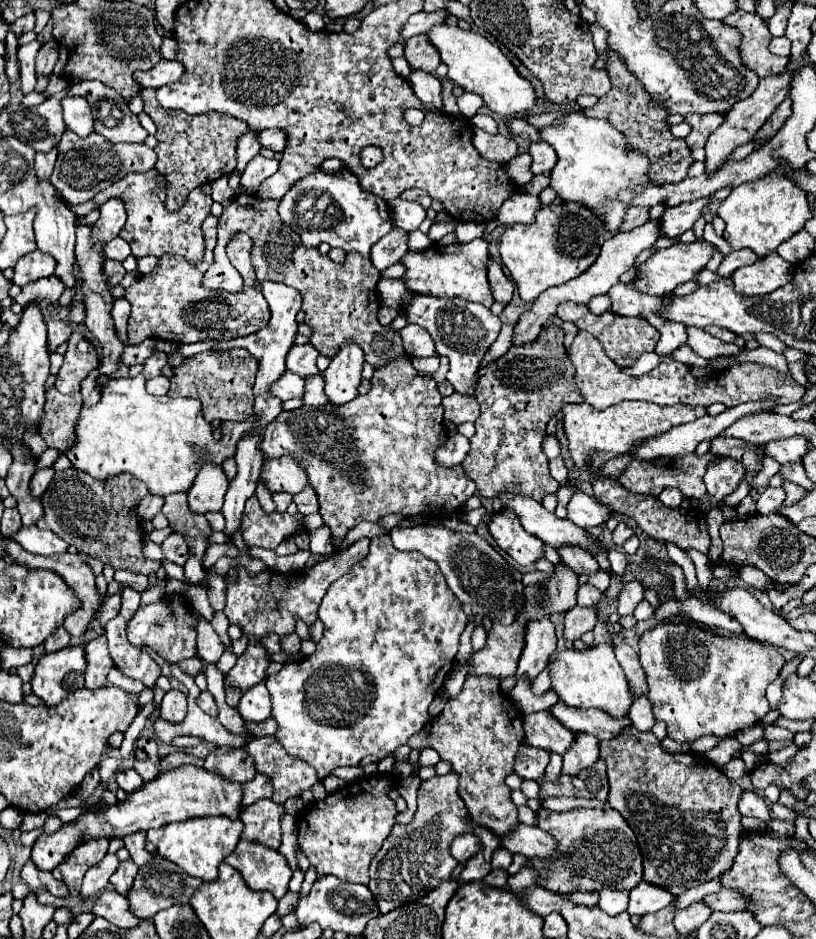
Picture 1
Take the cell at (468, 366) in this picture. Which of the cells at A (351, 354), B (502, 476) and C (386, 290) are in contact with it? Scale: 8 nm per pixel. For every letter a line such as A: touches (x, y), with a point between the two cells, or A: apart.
A: apart
B: touches (476, 382)
C: touches (406, 302)

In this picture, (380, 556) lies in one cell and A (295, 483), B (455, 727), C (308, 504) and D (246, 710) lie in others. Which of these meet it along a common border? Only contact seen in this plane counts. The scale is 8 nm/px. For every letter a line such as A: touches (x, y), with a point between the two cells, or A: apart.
A: apart
B: touches (414, 734)
C: apart
D: touches (269, 696)

